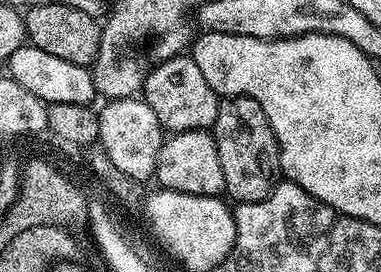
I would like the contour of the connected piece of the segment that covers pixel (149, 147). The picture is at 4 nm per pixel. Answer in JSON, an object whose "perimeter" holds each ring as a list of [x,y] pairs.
{"perimeter":[[[133,96],[131,98],[113,98],[103,103],[104,107],[99,107],[100,116],[100,137],[98,146],[104,150],[106,156],[113,161],[115,168],[126,176],[141,184],[147,183],[147,178],[151,179],[156,172],[156,161],[160,145],[163,144],[166,137],[165,130],[158,124],[158,116],[150,109],[150,104],[146,104],[143,97]]]}

